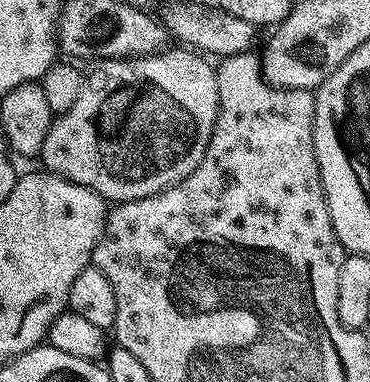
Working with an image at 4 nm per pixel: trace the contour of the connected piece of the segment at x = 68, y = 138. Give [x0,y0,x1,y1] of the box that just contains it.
[40,46,218,202]

